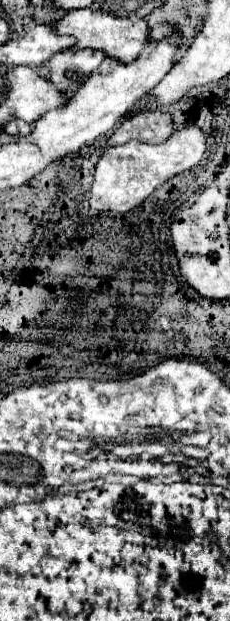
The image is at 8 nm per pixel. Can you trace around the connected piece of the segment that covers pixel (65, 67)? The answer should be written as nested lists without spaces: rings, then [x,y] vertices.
[[[63,49],[49,59],[49,79],[61,91],[77,89],[106,58],[103,51],[92,49]]]

